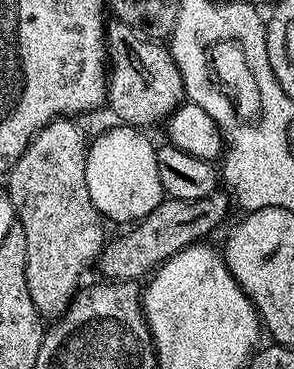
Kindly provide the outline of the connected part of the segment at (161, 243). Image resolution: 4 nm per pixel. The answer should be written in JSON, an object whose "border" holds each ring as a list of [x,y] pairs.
{"border":[[[217,192],[199,198],[191,202],[190,200],[182,200],[181,198],[165,197],[163,202],[158,204],[158,208],[154,208],[154,212],[150,212],[147,216],[140,219],[131,228],[125,232],[121,238],[105,241],[103,250],[100,251],[98,259],[98,267],[105,279],[115,280],[117,282],[133,282],[140,280],[140,277],[151,275],[161,264],[168,261],[169,258],[174,257],[178,252],[182,252],[188,246],[197,245],[198,240],[204,240],[211,230],[216,230],[224,222],[224,217],[228,214],[228,202],[230,206],[230,198],[227,193]]]}

